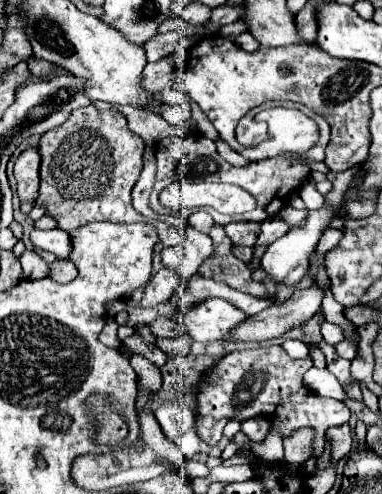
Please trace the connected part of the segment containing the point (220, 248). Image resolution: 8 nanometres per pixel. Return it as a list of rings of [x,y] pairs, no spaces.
[[[214,224],[210,228],[210,238],[214,242],[214,254],[200,266],[202,276],[222,280],[228,286],[232,286],[234,290],[246,292],[250,296],[274,298],[274,296],[268,294],[268,290],[266,290],[266,286],[262,282],[252,280],[250,268],[230,252],[232,240],[226,236],[224,226]]]

